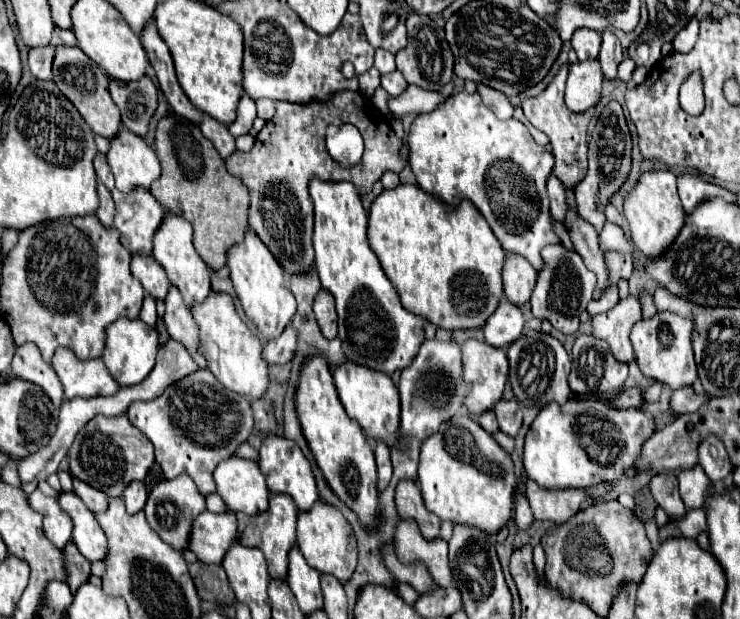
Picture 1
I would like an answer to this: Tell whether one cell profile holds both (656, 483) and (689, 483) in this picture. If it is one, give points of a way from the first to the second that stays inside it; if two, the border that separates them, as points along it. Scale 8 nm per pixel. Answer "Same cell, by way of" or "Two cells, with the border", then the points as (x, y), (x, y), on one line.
Two cells, with the border (678, 477), (680, 495), (688, 511)

